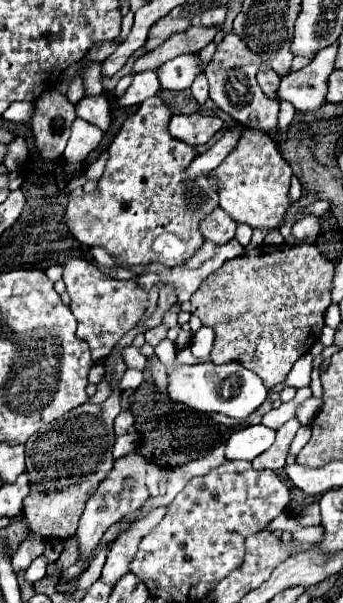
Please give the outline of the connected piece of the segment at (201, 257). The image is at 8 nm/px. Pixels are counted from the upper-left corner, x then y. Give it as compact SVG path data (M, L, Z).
M235 238L229 240L227 244L221 244L221 246L211 244L211 242L203 242L203 246L195 252L195 256L189 262L185 262L183 266L165 268L161 264L149 264L147 272L137 276L137 282L145 290L149 290L157 282L173 284L177 290L177 298L181 302L187 302L191 298L191 294L199 288L199 284L209 274L219 270L225 260L237 258L241 254L243 254L243 246Z

